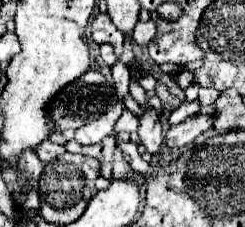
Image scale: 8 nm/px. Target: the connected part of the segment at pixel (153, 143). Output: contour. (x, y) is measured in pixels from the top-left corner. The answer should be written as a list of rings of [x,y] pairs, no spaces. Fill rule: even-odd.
[[[144,104],[142,108],[144,108],[144,114],[140,116],[140,126],[138,126],[140,144],[144,144],[148,152],[158,154],[164,148],[164,134],[162,134],[162,124],[160,124],[158,112],[148,104]]]

